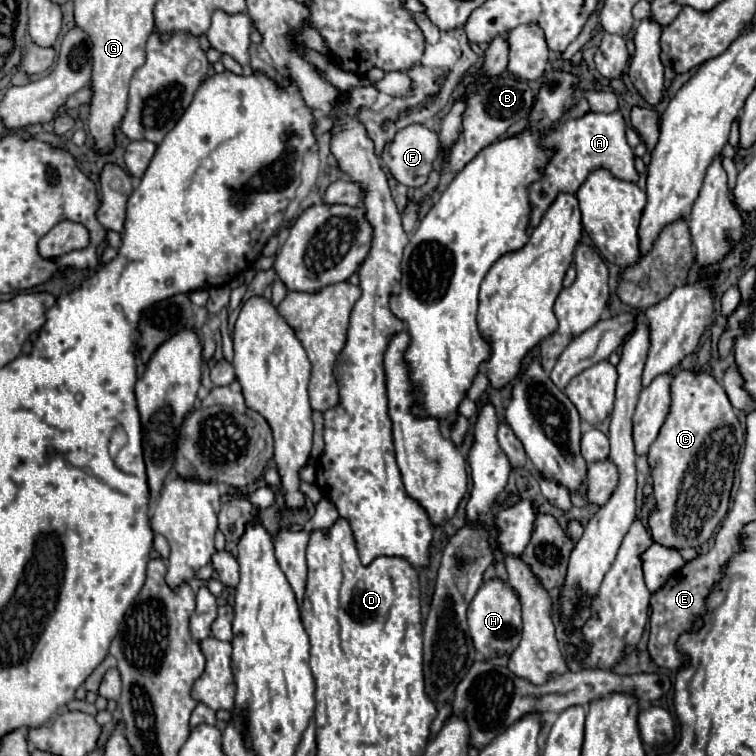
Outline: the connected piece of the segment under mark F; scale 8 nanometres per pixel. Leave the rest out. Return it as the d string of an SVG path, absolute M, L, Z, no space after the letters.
M425 126L403 128L383 150L383 162L399 184L419 188L427 182L429 172L439 156L439 138Z

